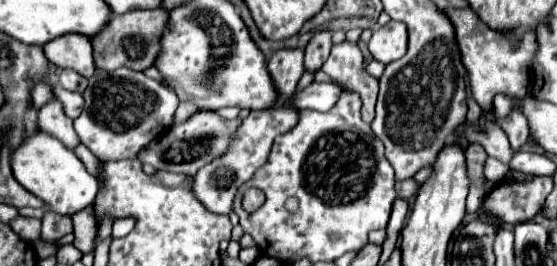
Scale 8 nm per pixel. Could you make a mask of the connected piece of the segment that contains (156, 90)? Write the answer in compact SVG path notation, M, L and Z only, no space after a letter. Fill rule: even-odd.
M119 68L113 72L95 72L83 92L85 108L73 120L81 142L101 160L137 158L137 152L173 126L173 114L179 106L175 92L161 82L147 78L143 72Z

